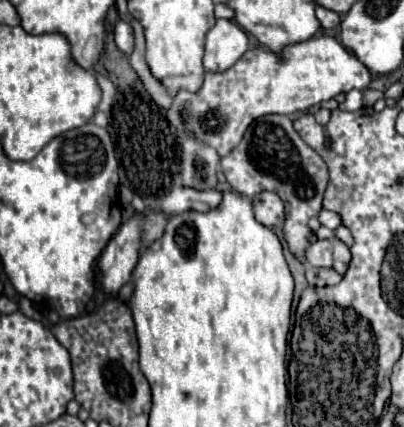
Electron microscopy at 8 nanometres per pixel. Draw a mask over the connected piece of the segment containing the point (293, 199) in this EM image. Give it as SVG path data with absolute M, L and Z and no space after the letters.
M266 115L248 127L240 145L222 159L222 171L234 191L256 195L260 191L276 191L286 205L284 233L290 251L304 261L304 251L310 245L306 227L310 217L318 217L322 209L322 195L328 183L326 163L302 141L296 133L292 119L286 115Z

